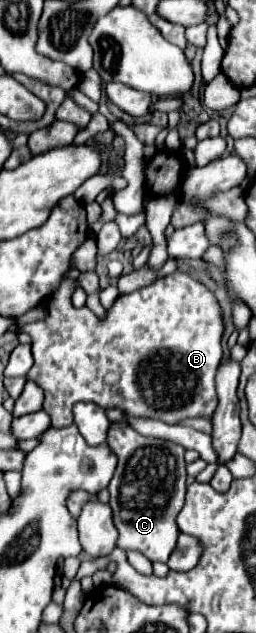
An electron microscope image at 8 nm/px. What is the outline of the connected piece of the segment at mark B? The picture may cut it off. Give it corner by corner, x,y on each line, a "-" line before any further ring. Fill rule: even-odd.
175,271
133,293
119,295
105,321
99,321
87,305
81,309
71,305
75,289
74,281
63,281
51,297
51,313
45,321
17,325
19,333
27,333
33,339
35,365
27,379
33,379
45,391
43,411
51,417
51,427
71,425
73,405
79,401
89,401
103,409
119,407
131,415
155,417
165,423
177,423
187,417
209,419
213,415
217,405
215,373
223,357
221,339
225,333
223,311
213,291
191,279
191,275

